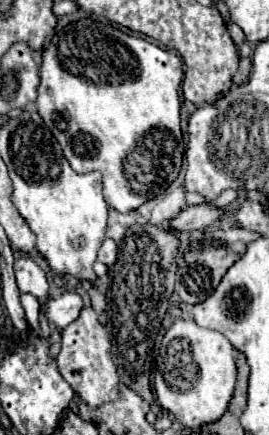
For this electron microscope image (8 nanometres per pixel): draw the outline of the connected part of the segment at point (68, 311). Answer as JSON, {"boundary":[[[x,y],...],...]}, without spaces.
{"boundary":[[[70,288],[60,296],[48,298],[46,306],[48,306],[48,322],[52,322],[58,330],[62,330],[80,316],[84,302],[82,294],[78,294],[76,288]]]}

